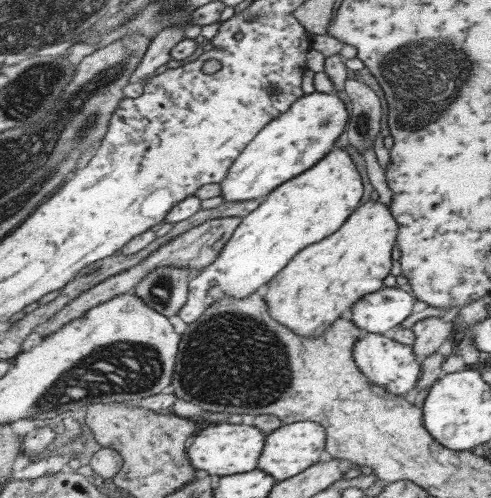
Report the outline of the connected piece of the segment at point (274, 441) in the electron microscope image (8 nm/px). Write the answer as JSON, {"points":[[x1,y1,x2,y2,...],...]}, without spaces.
{"points":[[315,421,294,422,275,430,266,436,266,447,259,460,258,469,271,474,277,482,293,479,317,462,319,454,323,452,323,442,326,442,326,434,323,432,322,426]]}

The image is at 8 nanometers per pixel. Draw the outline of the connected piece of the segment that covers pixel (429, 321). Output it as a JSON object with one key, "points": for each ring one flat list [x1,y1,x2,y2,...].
{"points":[[434,316,418,320,410,327,415,338,410,346,419,362,436,352,439,345,449,338,451,327,452,322,443,322]]}

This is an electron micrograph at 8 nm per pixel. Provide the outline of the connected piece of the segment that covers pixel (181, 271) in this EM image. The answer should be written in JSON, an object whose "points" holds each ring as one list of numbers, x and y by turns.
{"points":[[159,266,157,270,149,272,134,290,151,308,171,318,175,314,179,315,183,306,186,306,192,276,193,272,189,268]]}

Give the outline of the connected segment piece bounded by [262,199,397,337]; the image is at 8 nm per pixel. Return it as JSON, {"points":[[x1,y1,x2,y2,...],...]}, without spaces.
{"points":[[369,199,355,208,351,220,347,220,347,224,338,229,339,232,335,231,335,236,329,235,318,243,311,244,311,248,305,247,303,252,299,251,299,256,295,256,262,291,267,298,271,317,293,329,297,335,303,337,321,335,341,316,343,310,354,306,355,301,362,296,381,289,383,279,389,274,390,254,396,242,397,224,387,205]]}

